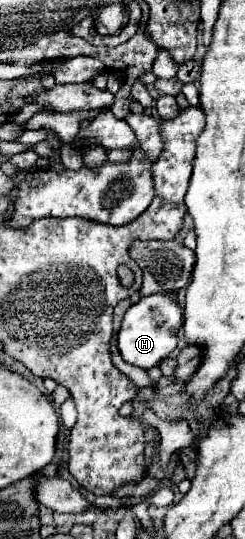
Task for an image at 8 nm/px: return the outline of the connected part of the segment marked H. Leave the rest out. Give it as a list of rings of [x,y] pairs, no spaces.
[[[162,292],[140,298],[140,302],[128,308],[122,320],[122,328],[118,332],[118,350],[128,364],[150,370],[176,348],[180,326],[182,326],[182,310],[178,302],[164,296]]]

